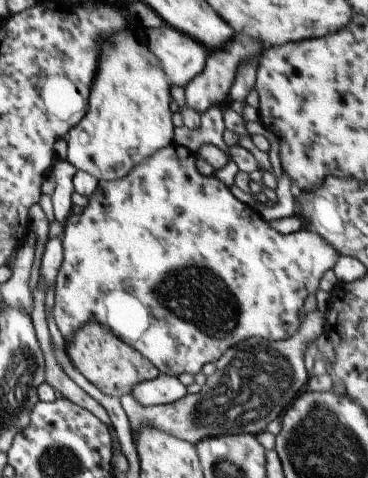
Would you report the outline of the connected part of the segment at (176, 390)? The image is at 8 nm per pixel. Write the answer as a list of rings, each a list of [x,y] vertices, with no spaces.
[[[159,373],[154,379],[137,383],[130,392],[144,407],[166,405],[183,398],[188,393],[179,377]]]

